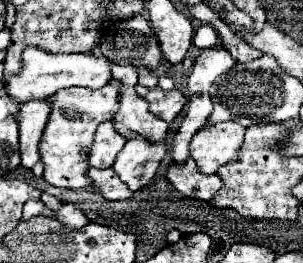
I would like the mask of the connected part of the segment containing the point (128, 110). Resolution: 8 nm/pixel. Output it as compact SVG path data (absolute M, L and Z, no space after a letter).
M113 66L113 78L121 80L121 108L115 114L115 130L129 140L137 134L151 144L163 140L167 136L169 124L151 114L147 108L147 100L135 94L137 68Z

